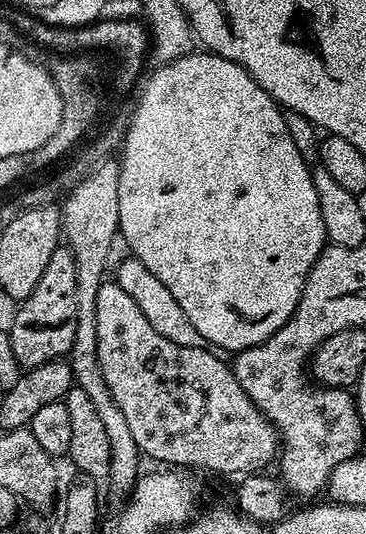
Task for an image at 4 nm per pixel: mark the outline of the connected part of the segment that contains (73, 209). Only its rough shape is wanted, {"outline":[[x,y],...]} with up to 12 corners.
{"outline":[[117,160],[63,198],[77,323],[67,361],[111,444],[105,480],[127,496],[141,453],[99,368],[95,296],[118,241]]}

